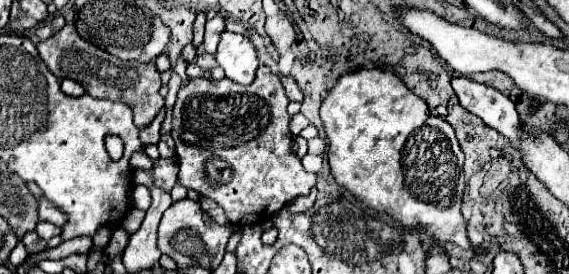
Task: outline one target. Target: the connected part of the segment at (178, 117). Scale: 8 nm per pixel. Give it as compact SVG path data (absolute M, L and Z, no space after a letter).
M259 66L255 82L249 86L237 84L229 78L189 80L179 90L177 102L173 106L171 136L175 140L179 164L177 182L185 188L197 190L201 196L213 198L225 210L231 224L251 224L279 212L293 198L307 194L315 186L317 176L305 172L301 160L291 150L293 136L289 132L291 116L287 114L287 104L289 98L281 86L281 80L271 74L267 66Z

